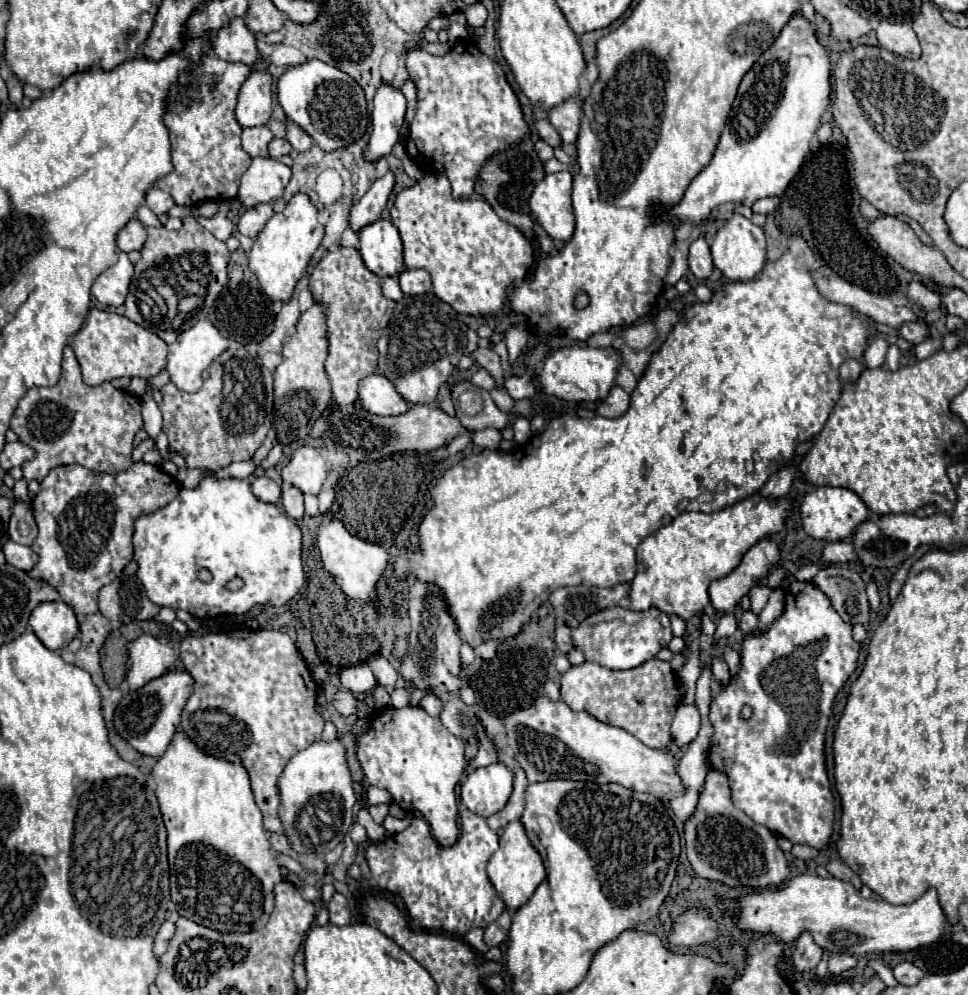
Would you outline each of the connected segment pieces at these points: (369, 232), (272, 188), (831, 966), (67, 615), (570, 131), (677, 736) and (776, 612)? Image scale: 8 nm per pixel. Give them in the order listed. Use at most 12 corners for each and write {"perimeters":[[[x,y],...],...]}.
{"perimeters":[[[388,219],[358,231],[360,255],[378,277],[404,271],[402,239]],[[256,157],[242,177],[238,199],[248,209],[282,197],[292,171]],[[832,955],[828,959],[828,973],[840,975],[856,967],[852,955]],[[64,601],[32,611],[30,627],[48,649],[76,637],[78,619]],[[566,101],[548,113],[562,145],[576,141],[582,109]],[[678,705],[670,733],[684,749],[700,731],[696,705]],[[776,589],[760,613],[760,629],[766,631],[782,615],[784,593]]]}

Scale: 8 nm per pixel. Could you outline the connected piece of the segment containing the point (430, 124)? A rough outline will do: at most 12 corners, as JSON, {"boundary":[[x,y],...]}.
{"boundary":[[474,43],[406,57],[406,151],[470,197],[482,161],[528,137]]}

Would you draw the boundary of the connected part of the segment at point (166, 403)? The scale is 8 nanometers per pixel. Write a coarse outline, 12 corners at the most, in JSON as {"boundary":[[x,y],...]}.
{"boundary":[[226,349],[196,393],[166,383],[162,431],[186,469],[250,461],[272,373]]}

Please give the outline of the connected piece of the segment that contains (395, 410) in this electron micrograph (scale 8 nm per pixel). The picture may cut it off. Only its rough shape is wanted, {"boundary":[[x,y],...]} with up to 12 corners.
{"boundary":[[382,375],[360,381],[362,407],[402,415],[410,407]]}

